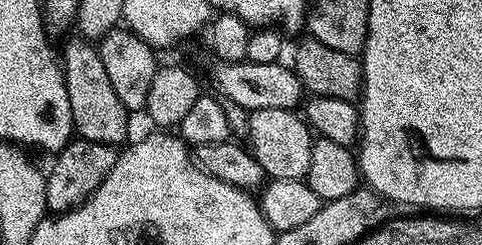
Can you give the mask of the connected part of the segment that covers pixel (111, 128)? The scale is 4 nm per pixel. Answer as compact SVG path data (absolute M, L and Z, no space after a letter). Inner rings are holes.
M88 39L76 40L67 42L65 50L59 53L65 71L67 99L71 99L71 119L76 136L82 141L124 146L130 112L123 107L119 95L115 95L115 87L111 87L98 46Z

